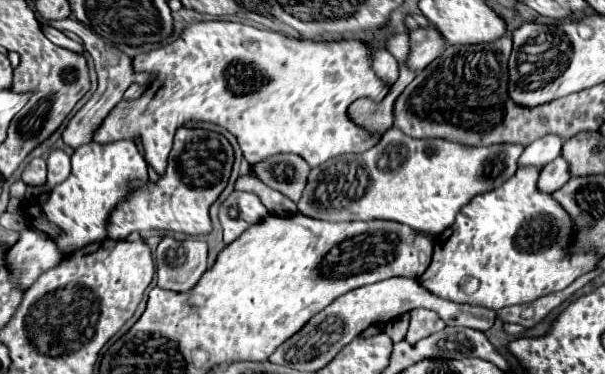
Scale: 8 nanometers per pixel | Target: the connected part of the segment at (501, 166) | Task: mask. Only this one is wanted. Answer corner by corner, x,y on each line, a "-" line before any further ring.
392,127
372,149
358,155
340,155
326,161
322,167
314,167
304,195
298,203
300,213
324,219
324,221
368,221
368,219
388,219
398,221
414,231
440,235
452,227
458,211
478,193
492,191
510,179
518,169
518,157
524,147
518,143
498,143
492,147
464,147
462,143
448,139
412,139
402,135
398,127

